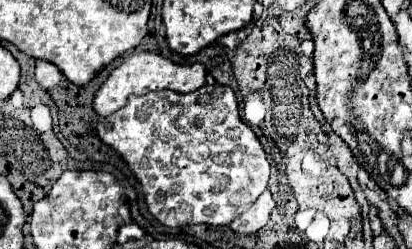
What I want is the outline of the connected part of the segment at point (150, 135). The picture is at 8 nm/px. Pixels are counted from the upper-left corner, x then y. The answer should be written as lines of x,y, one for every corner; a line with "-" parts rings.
203,85
197,91
185,95
177,91
159,91
141,97
129,97
125,107
99,121
97,135
127,161
141,181
149,213
167,227
179,227
187,223
229,225
267,189
271,171
267,153
253,129
239,117
237,99
229,85

